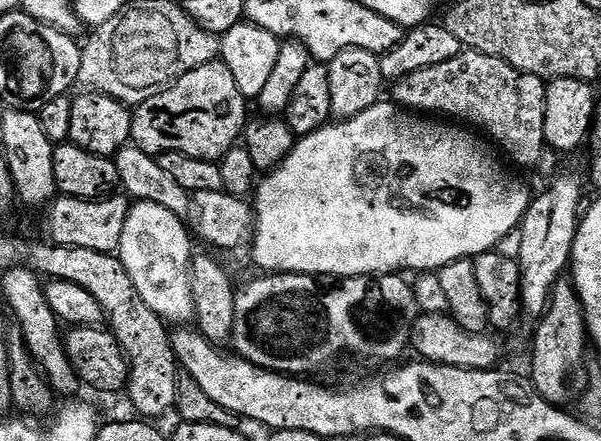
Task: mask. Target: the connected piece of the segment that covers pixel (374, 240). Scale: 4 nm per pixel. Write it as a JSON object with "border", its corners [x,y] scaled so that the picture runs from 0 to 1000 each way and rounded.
{"border":[[[631,229],[619,247],[599,256],[592,265],[574,274],[551,277],[547,283],[534,288],[526,302],[504,306],[491,322],[486,347],[479,347],[479,356],[471,370],[458,388],[448,390],[428,417],[426,440],[419,451],[423,596],[429,605],[438,605],[434,612],[443,619],[559,624],[564,628],[652,624],[677,619],[676,615],[689,615],[687,619],[727,617],[730,605],[745,601],[760,587],[779,587],[807,569],[820,569],[832,546],[839,546],[839,537],[845,537],[845,528],[864,522],[867,501],[875,490],[875,476],[882,472],[885,449],[885,433],[880,433],[847,388],[850,381],[840,367],[835,372],[822,354],[820,340],[824,342],[824,336],[800,304],[784,295],[780,286],[679,252],[654,229]]]}

